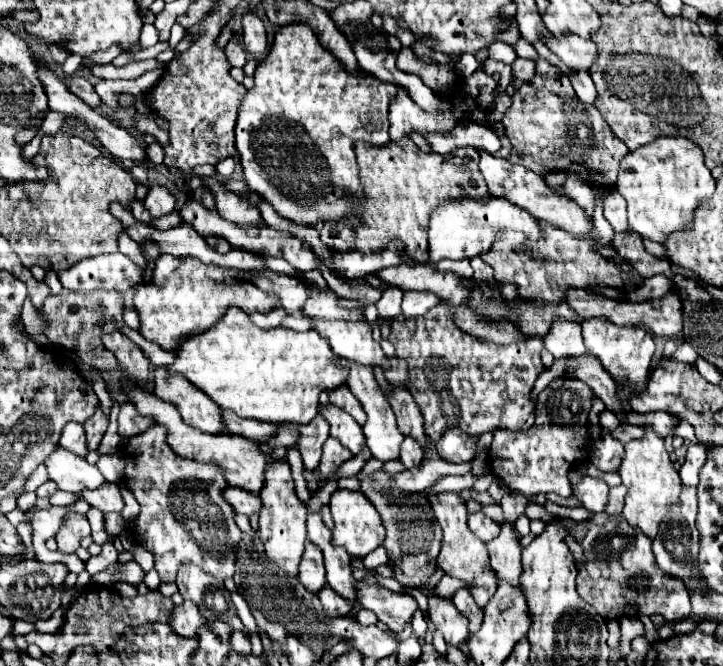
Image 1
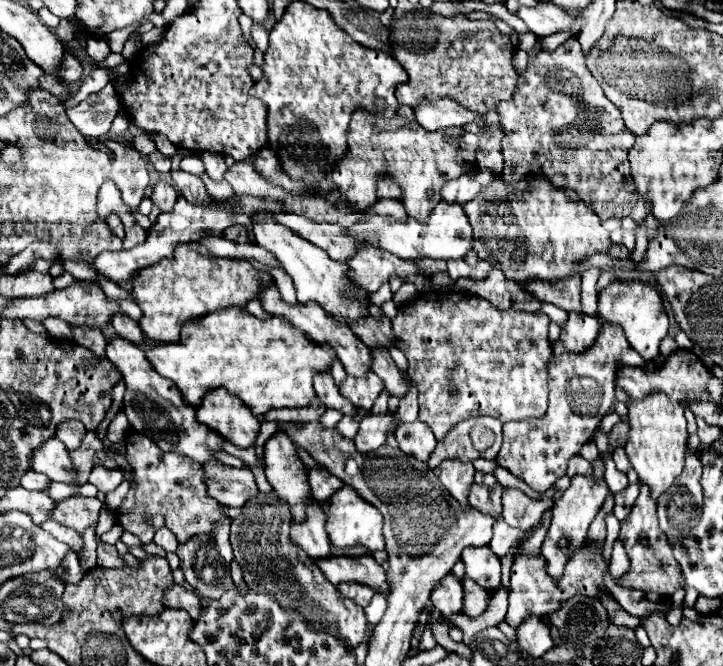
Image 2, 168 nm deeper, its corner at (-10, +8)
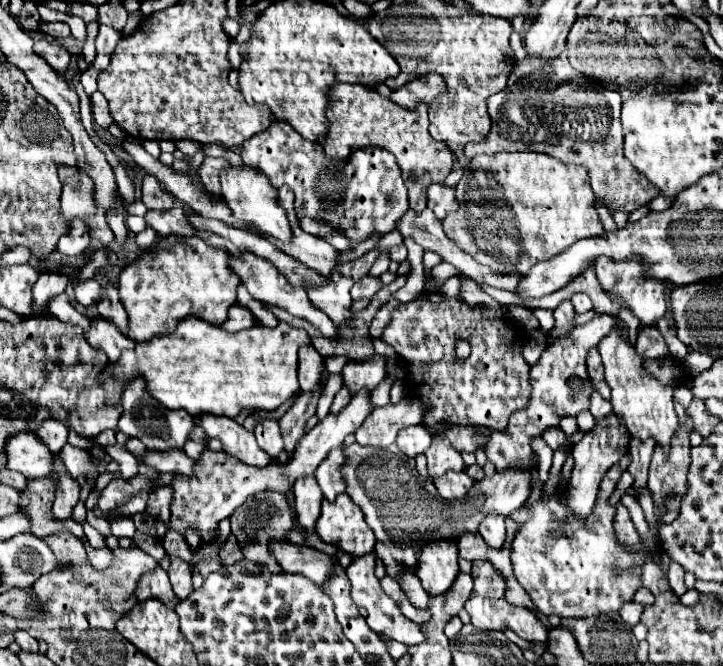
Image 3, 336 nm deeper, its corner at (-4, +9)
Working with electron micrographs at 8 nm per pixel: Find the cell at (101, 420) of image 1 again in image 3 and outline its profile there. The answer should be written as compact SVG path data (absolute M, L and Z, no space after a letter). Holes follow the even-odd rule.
M54 477L46 479L30 479L24 487L22 507L20 511L30 517L30 533L38 535L40 539L58 533L52 515L52 501L54 501Z

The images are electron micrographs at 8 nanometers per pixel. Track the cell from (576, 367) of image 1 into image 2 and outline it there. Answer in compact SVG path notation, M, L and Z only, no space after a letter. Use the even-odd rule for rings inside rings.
M570 312L568 322L562 326L560 340L552 346L554 354L556 356L560 356L562 352L584 354L596 342L598 332L600 332L600 322L596 316Z

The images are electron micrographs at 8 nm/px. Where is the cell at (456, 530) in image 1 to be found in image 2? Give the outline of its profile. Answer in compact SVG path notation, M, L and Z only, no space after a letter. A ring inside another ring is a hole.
M444 460L434 474L440 478L442 486L460 502L460 508L470 508L468 504L468 488L474 484L474 466L470 462L460 460Z

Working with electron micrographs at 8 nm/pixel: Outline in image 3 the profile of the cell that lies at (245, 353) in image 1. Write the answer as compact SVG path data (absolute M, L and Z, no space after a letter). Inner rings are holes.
M190 317L178 323L174 335L158 335L146 343L138 343L132 351L122 351L122 357L114 367L110 367L100 383L106 377L114 375L122 383L130 383L132 379L140 377L146 383L146 391L164 407L170 409L184 409L190 415L198 413L212 413L212 415L226 415L236 417L244 407L258 407L266 411L278 409L286 399L290 399L298 387L298 349L302 345L310 345L310 335L304 329L290 327L286 323L278 323L278 327L250 327L238 333L226 333L218 325L210 325L202 319Z

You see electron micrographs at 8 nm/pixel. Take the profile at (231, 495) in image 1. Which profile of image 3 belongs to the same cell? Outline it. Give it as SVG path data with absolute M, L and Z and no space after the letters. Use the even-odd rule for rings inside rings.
M174 447L174 451L150 451L150 449L146 449L146 455L140 455L138 461L146 463L148 467L154 467L154 471L158 471L158 473L180 471L184 475L192 475L192 469L196 465L196 461L186 457L186 453L180 447Z

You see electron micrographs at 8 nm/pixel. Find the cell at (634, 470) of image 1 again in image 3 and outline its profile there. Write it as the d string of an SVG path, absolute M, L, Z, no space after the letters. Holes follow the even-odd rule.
M610 331L610 335L606 335L602 343L598 343L598 351L606 367L606 383L612 389L610 403L614 405L614 413L618 413L618 417L626 423L632 437L654 437L664 445L664 449L668 449L668 443L678 427L672 387L658 383L658 379L654 379L654 375L644 369L644 359L636 353L628 335L622 335L622 331Z

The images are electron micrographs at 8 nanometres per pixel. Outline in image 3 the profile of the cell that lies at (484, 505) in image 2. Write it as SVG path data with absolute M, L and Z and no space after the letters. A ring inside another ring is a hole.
M448 471L446 475L432 479L432 483L436 485L436 491L438 491L438 495L442 495L442 499L452 501L452 499L462 499L474 485L474 479L470 479L464 471L460 471L460 473Z

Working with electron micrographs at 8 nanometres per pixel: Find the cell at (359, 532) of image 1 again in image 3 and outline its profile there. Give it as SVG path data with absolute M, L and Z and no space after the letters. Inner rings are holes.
M338 495L334 503L322 499L322 511L314 527L324 543L336 545L340 551L358 557L374 551L376 539L364 521L362 509L346 495Z

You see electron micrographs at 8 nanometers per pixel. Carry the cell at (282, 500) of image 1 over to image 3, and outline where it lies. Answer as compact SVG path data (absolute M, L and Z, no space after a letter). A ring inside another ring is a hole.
M260 419L260 421L256 423L254 435L256 435L258 445L260 445L272 459L276 459L276 457L280 455L280 451L284 449L282 435L280 435L280 427L278 427L278 421L274 421L274 419Z

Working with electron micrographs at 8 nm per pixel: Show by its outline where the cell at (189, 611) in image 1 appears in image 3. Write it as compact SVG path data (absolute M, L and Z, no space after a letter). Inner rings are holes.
M156 567L154 571L146 573L144 579L142 579L142 589L154 597L154 599L160 599L162 603L166 603L168 607L174 607L178 603L172 587L170 587L170 579L168 579L168 573L162 569L162 567Z

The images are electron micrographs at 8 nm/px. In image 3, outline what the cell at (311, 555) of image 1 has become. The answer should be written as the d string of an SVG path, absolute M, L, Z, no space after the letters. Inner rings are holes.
M304 475L294 483L294 503L298 511L298 521L306 531L314 529L320 515L322 491L318 491L318 481L314 475Z

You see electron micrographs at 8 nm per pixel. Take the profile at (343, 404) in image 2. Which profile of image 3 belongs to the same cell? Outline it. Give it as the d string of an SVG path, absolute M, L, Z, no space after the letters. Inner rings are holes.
M304 347L298 355L298 379L302 391L314 391L322 381L324 359L314 347Z

